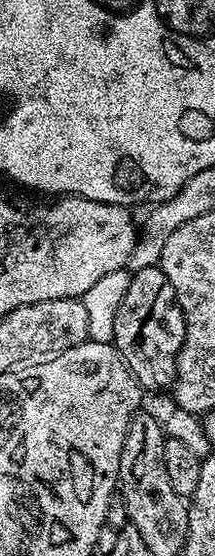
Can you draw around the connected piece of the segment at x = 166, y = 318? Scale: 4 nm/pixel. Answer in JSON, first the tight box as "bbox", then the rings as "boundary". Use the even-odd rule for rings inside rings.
{"bbox":[113,265,185,392],"boundary":[[[160,265],[142,270],[132,271],[133,279],[127,284],[127,296],[123,296],[123,304],[119,304],[119,312],[115,315],[115,336],[113,345],[121,354],[121,358],[129,365],[129,370],[137,378],[137,382],[146,391],[157,392],[158,382],[165,382],[167,372],[171,370],[171,356],[179,356],[185,339],[185,317],[181,305],[177,302],[177,293],[161,271]]]}

